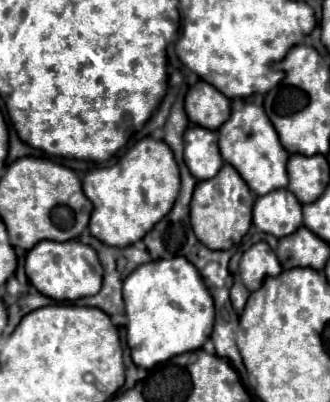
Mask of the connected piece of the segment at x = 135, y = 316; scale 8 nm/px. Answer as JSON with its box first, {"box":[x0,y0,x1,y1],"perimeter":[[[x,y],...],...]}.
{"box":[124,256,212,370],"perimeter":[[[184,256],[138,266],[124,280],[124,304],[128,318],[128,346],[134,364],[140,368],[150,370],[172,356],[200,350],[212,334],[212,296],[198,270]]]}

